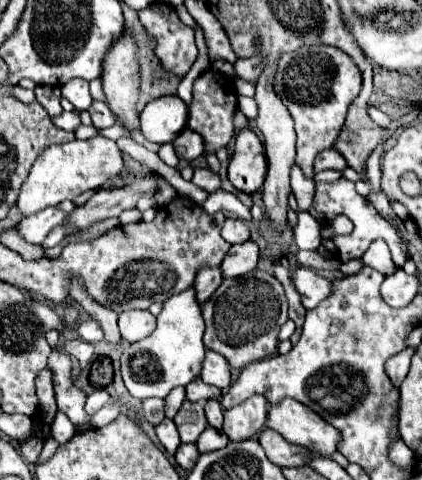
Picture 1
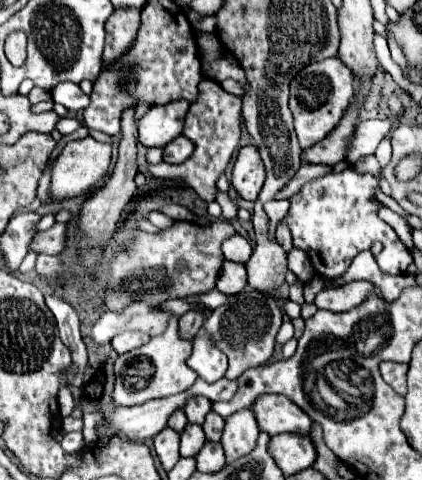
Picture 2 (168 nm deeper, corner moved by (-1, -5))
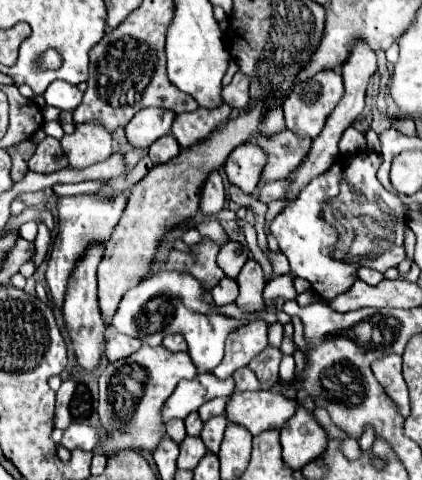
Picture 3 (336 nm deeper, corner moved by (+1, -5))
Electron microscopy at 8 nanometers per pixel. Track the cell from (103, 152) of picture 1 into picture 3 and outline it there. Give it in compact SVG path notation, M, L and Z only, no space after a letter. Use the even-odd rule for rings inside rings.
M100 122L76 124L72 134L62 136L62 142L72 168L86 168L112 156L112 136Z

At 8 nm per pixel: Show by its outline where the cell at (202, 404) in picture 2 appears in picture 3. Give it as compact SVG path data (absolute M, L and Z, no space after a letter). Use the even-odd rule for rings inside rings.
M192 412L184 422L186 422L186 434L188 436L200 436L200 432L202 432L202 420L200 420L198 412Z

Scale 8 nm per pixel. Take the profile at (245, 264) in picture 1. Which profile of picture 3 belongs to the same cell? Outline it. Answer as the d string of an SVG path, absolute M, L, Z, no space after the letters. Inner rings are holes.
M222 278L218 286L214 286L210 290L212 298L214 298L214 304L216 306L224 306L224 304L230 304L238 298L238 284L236 280L230 280L230 278Z

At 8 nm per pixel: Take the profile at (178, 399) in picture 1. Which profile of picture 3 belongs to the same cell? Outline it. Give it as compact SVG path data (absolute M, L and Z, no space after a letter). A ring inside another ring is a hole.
M170 420L166 422L166 434L174 440L174 442L182 442L186 436L186 428L184 428L184 420Z

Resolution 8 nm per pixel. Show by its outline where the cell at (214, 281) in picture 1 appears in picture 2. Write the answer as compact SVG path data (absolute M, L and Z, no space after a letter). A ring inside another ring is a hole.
M204 306L200 310L190 310L184 316L180 316L180 330L184 338L194 338L204 324Z

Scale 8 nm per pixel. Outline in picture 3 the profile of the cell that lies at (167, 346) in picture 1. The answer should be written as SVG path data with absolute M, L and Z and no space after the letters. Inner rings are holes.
M144 344L136 354L112 362L104 368L102 376L100 376L100 400L98 400L98 422L106 432L106 438L102 440L102 454L106 458L114 458L120 452L154 452L156 446L160 444L160 440L164 438L164 424L162 424L162 406L166 402L166 398L174 392L176 384L180 380L192 380L196 376L196 368L190 360L188 354L180 352L180 354L172 354L168 350L164 350L162 346L148 346Z

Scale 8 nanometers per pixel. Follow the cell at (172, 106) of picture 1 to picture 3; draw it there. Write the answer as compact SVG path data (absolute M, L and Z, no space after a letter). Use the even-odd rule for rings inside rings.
M144 108L140 110L128 124L126 124L126 138L134 148L150 148L154 140L170 132L170 126L174 122L174 116L170 110L164 108Z

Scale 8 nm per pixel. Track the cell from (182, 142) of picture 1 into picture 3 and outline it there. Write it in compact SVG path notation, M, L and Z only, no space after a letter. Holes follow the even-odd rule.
M166 134L162 138L158 138L150 148L148 148L148 154L150 154L150 160L154 164L164 164L168 160L172 160L176 154L180 152L180 146L176 142L176 138L172 134Z

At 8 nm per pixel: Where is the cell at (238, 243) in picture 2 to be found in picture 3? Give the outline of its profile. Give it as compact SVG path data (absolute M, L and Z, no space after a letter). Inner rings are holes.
M228 242L218 252L218 266L224 270L224 274L232 280L238 278L242 266L248 260L248 250L238 242Z

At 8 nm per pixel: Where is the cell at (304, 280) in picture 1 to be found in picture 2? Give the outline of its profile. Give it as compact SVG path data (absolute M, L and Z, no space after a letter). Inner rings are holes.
M350 282L338 288L324 288L318 292L314 304L318 308L326 308L332 312L346 312L354 306L358 306L362 302L362 298L366 298L366 294L376 292L378 288L372 286L370 282Z

